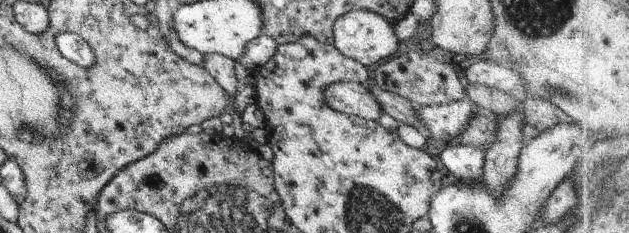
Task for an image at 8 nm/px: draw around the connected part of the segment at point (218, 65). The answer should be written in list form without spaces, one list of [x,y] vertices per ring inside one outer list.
[[[204,53],[202,56],[203,67],[206,69],[206,72],[210,73],[210,76],[229,96],[227,111],[232,112],[233,99],[240,85],[234,77],[234,61],[231,58],[216,53]]]

